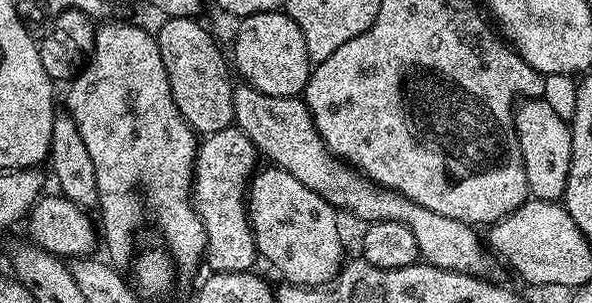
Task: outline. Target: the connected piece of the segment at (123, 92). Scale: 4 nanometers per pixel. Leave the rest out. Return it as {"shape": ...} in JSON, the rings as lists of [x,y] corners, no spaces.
{"shape":[[[102,23],[100,27],[98,27],[97,33],[95,34],[95,46],[93,47],[93,52],[89,55],[88,64],[82,68],[80,74],[78,74],[78,76],[76,76],[76,78],[72,80],[68,85],[69,105],[67,105],[67,111],[69,115],[73,117],[74,122],[76,122],[79,128],[79,134],[83,136],[83,146],[87,146],[87,153],[91,154],[92,165],[95,166],[95,181],[98,187],[98,202],[96,207],[99,209],[99,211],[101,210],[101,220],[99,216],[99,224],[103,229],[103,244],[106,244],[106,246],[109,247],[110,254],[114,256],[112,259],[115,261],[116,267],[121,270],[128,269],[135,255],[135,247],[133,248],[133,235],[136,234],[137,227],[139,227],[141,224],[141,215],[144,214],[146,208],[146,210],[149,211],[151,215],[153,215],[153,220],[155,223],[157,223],[157,228],[159,231],[161,231],[162,238],[165,239],[165,242],[163,242],[164,247],[167,249],[169,256],[172,257],[174,265],[176,265],[178,269],[193,268],[197,263],[199,265],[202,263],[203,257],[205,255],[205,243],[207,242],[207,234],[203,230],[203,222],[199,218],[197,211],[193,209],[193,201],[191,199],[193,194],[193,163],[197,161],[197,145],[199,143],[198,133],[193,131],[192,126],[190,126],[189,123],[183,118],[183,114],[179,114],[179,106],[175,106],[175,98],[171,98],[171,82],[167,82],[167,70],[163,70],[163,57],[159,54],[159,46],[157,45],[156,35],[154,35],[152,31],[148,32],[147,29],[140,28],[140,26],[137,24],[104,24],[105,23]]]}

